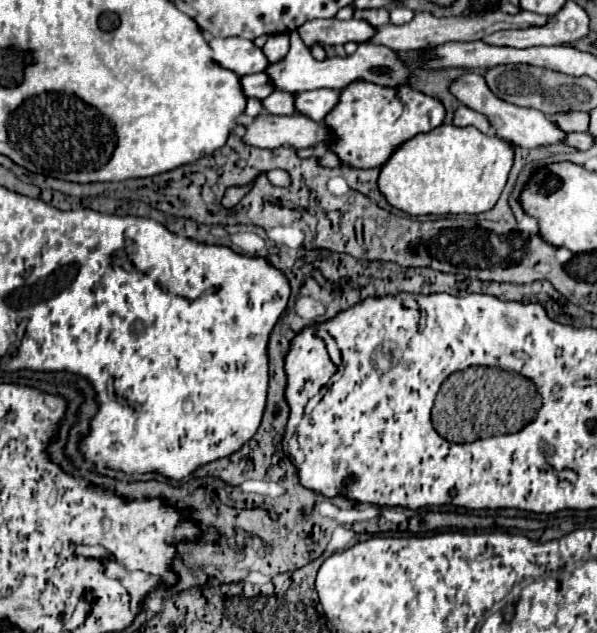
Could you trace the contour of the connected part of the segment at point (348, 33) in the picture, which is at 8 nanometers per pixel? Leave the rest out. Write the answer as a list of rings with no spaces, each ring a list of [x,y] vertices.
[[[337,18],[314,19],[305,22],[303,26],[297,28],[301,34],[303,42],[307,46],[313,44],[345,44],[345,42],[369,42],[375,34],[377,28],[373,28],[365,20],[356,20],[354,18],[343,22]]]

